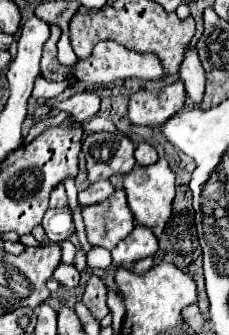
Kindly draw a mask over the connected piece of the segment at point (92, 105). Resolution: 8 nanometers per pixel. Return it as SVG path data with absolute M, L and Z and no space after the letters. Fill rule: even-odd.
M81 92L65 102L55 103L54 107L59 111L65 111L73 116L77 122L87 122L99 112L99 96L93 92Z

